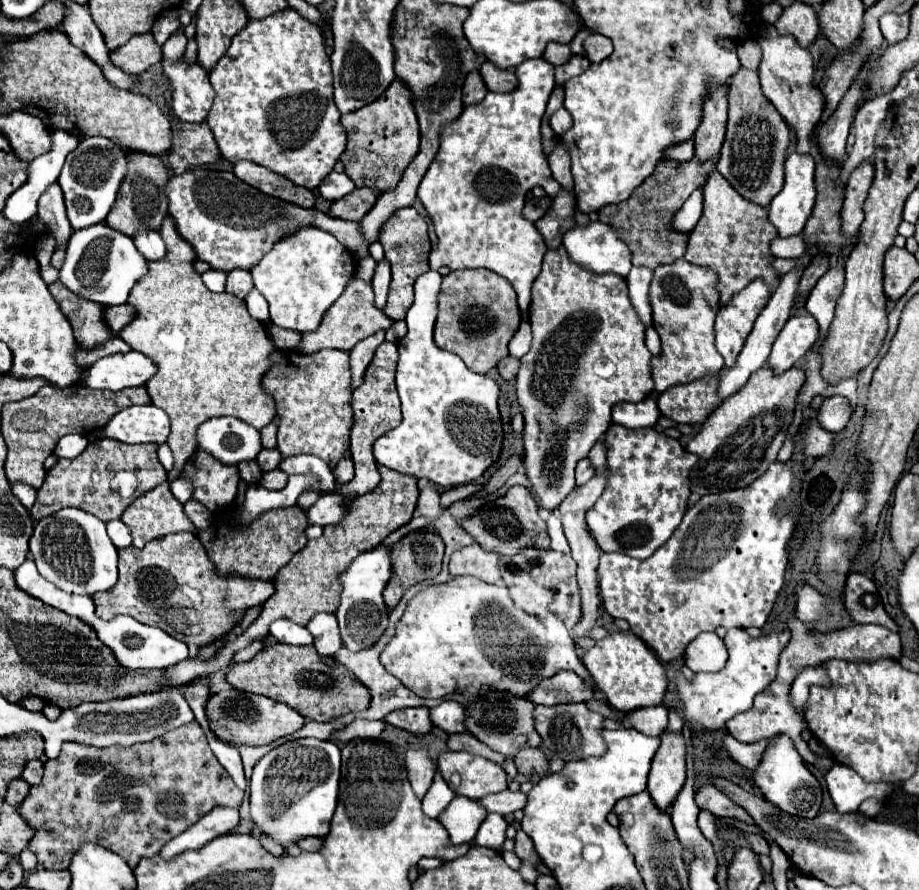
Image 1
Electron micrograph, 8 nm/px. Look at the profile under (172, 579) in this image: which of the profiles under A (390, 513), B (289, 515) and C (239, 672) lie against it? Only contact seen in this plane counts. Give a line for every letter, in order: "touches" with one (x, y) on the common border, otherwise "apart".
A: touches (272, 593)
B: touches (229, 574)
C: apart

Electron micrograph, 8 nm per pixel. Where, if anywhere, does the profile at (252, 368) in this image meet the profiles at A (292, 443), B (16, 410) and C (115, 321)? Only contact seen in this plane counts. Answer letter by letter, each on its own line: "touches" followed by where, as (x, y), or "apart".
A: touches (266, 389)
B: touches (148, 393)
C: touches (134, 317)

